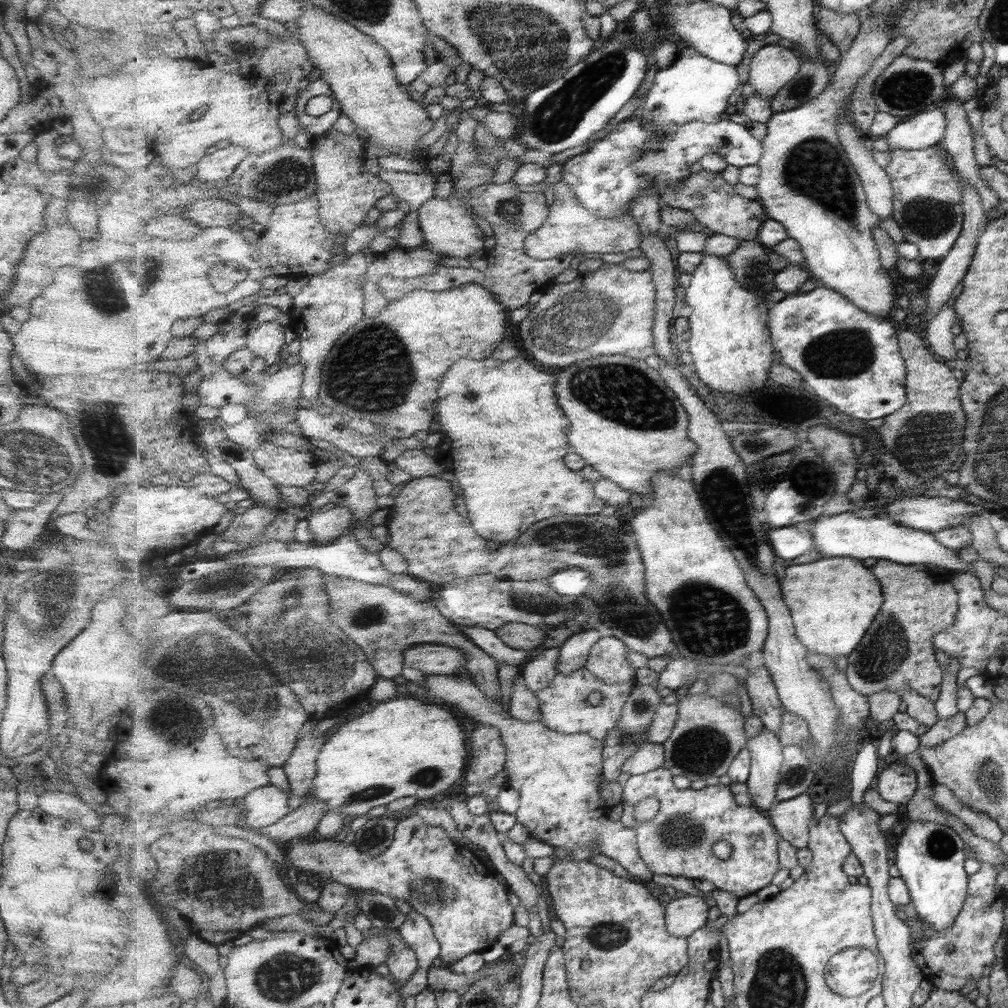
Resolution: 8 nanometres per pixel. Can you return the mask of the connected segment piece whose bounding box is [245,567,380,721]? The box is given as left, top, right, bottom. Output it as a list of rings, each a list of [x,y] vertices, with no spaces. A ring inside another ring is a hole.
[[[299,567],[284,571],[268,585],[259,589],[247,602],[247,638],[255,650],[273,666],[273,672],[285,686],[291,688],[307,709],[312,720],[319,721],[345,714],[369,698],[373,684],[380,676],[366,653],[332,619],[330,596],[326,591],[327,574],[317,567]]]

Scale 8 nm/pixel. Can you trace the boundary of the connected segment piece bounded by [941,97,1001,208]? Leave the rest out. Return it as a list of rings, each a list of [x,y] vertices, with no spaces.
[[[946,97],[941,105],[945,109],[947,130],[943,140],[946,152],[951,154],[953,162],[961,176],[979,192],[981,200],[995,208],[1001,202],[997,193],[987,187],[987,181],[981,179],[981,167],[975,158],[975,137],[971,132],[967,112],[963,102]]]

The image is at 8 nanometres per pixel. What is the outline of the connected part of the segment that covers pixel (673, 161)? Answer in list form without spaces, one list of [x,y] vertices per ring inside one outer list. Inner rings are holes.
[[[643,115],[630,116],[601,139],[589,142],[589,150],[585,154],[564,162],[563,181],[571,185],[573,193],[587,211],[599,219],[631,213],[633,201],[645,195],[651,181],[655,181],[659,194],[665,193],[669,187],[681,185],[691,177],[691,164],[699,163],[711,152],[723,155],[729,165],[739,170],[745,166],[759,165],[764,157],[764,143],[746,124],[737,124],[730,119],[716,123],[688,122],[660,135],[650,128],[652,124],[646,123]]]

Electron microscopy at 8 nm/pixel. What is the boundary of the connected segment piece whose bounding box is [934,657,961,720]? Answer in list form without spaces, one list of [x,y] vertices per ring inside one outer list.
[[[948,657],[949,664],[945,669],[944,684],[942,685],[942,692],[939,700],[935,702],[938,716],[947,720],[959,715],[958,708],[958,691],[957,686],[957,672],[961,670],[961,661],[957,657]]]

